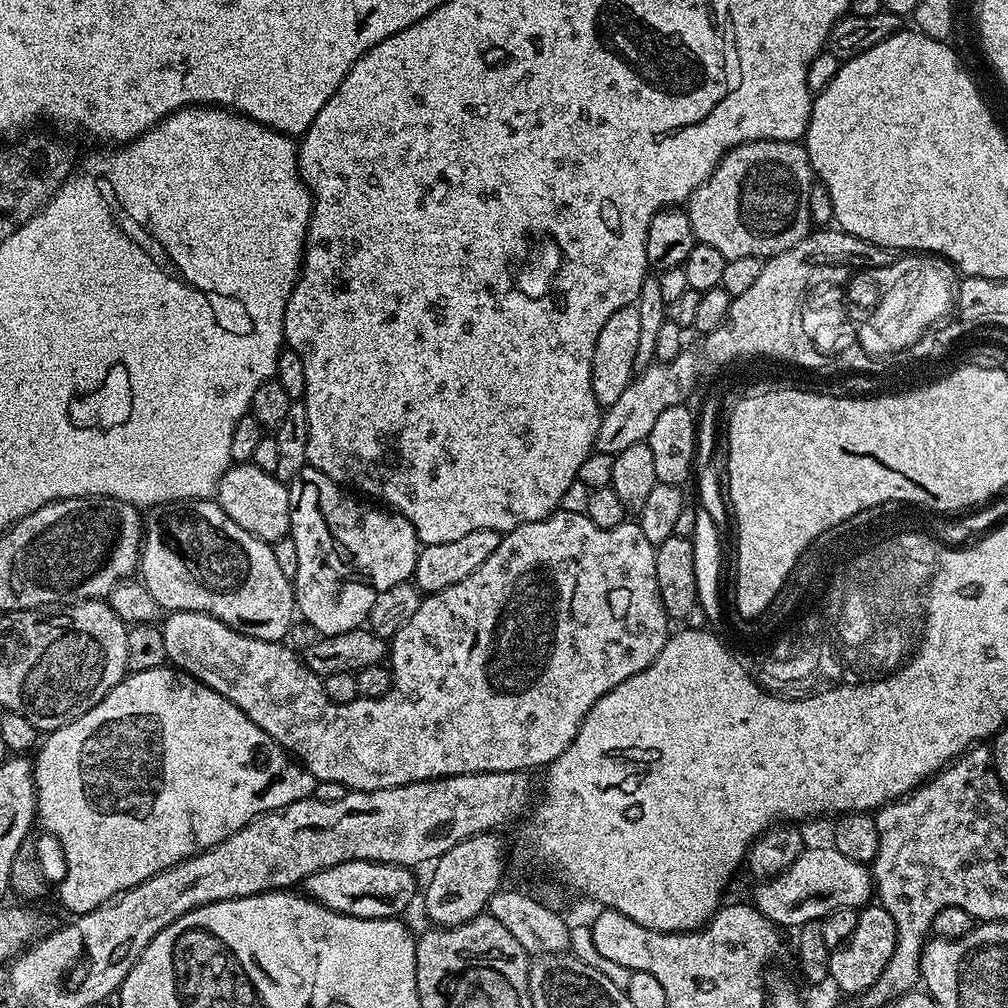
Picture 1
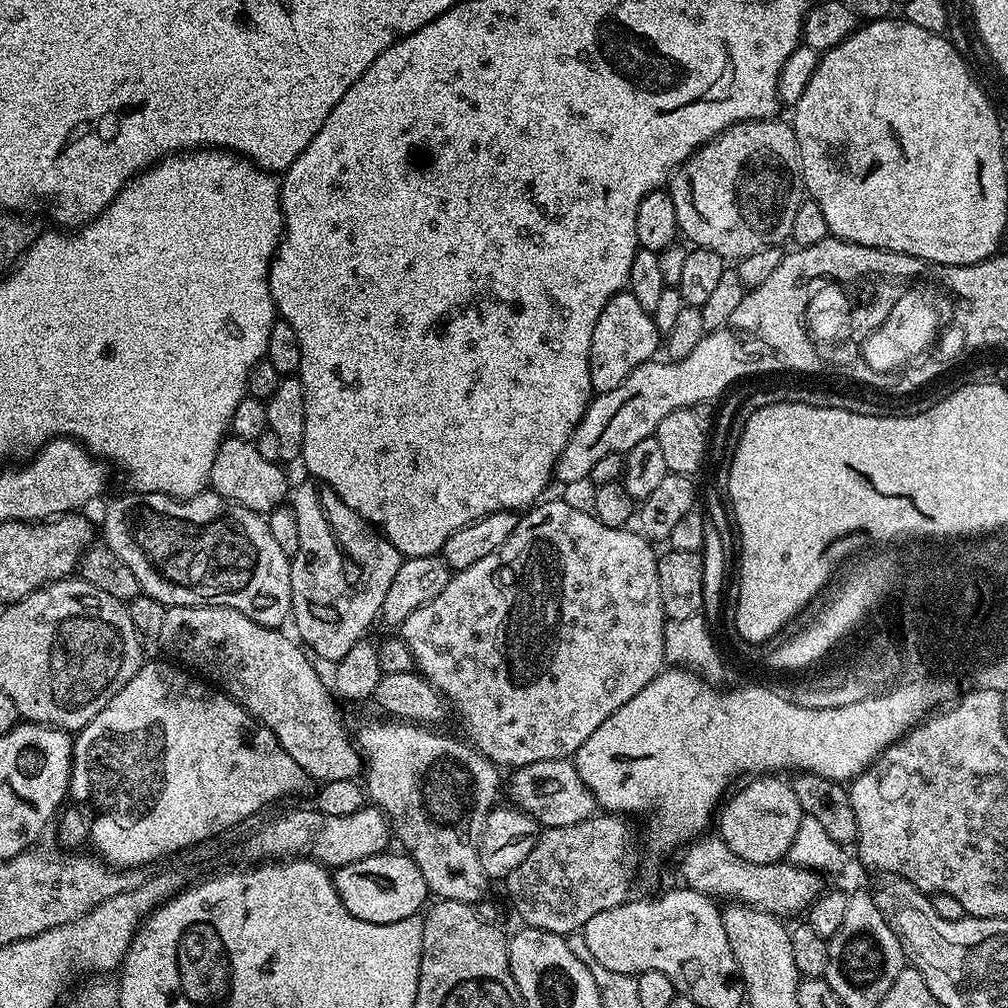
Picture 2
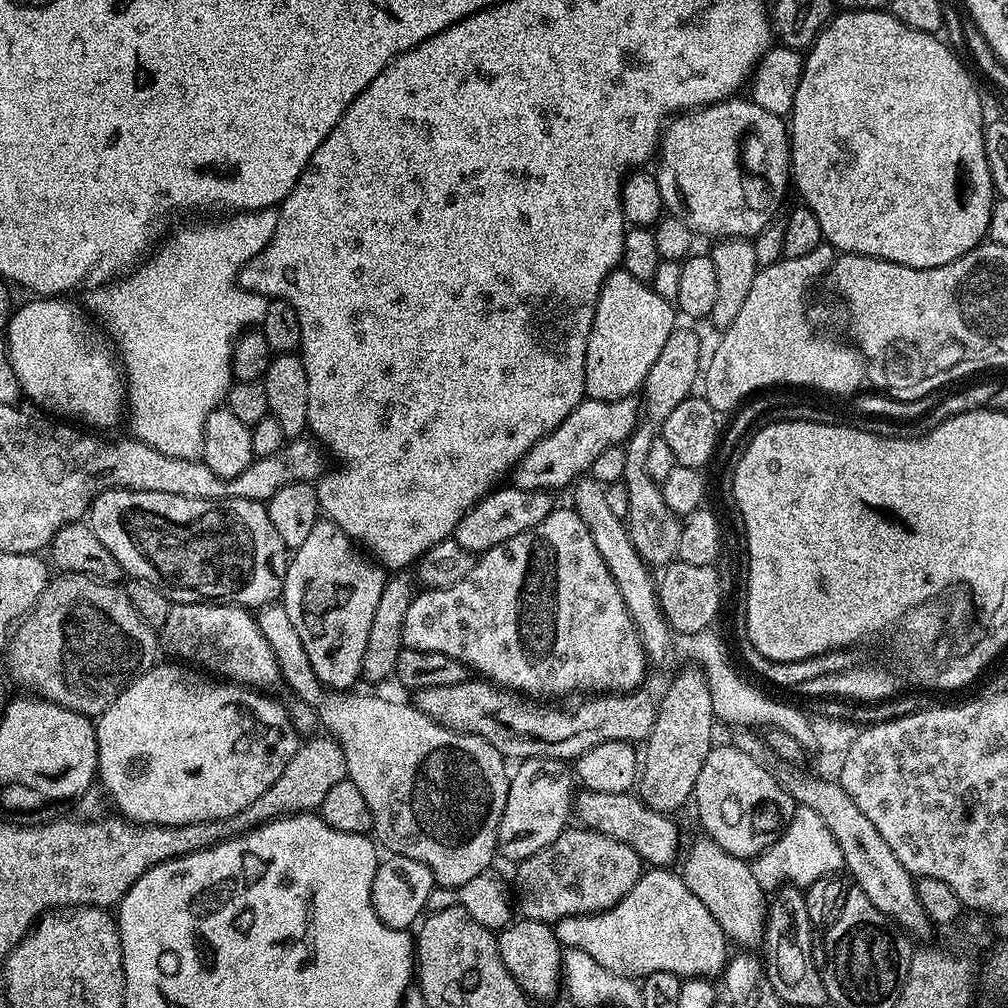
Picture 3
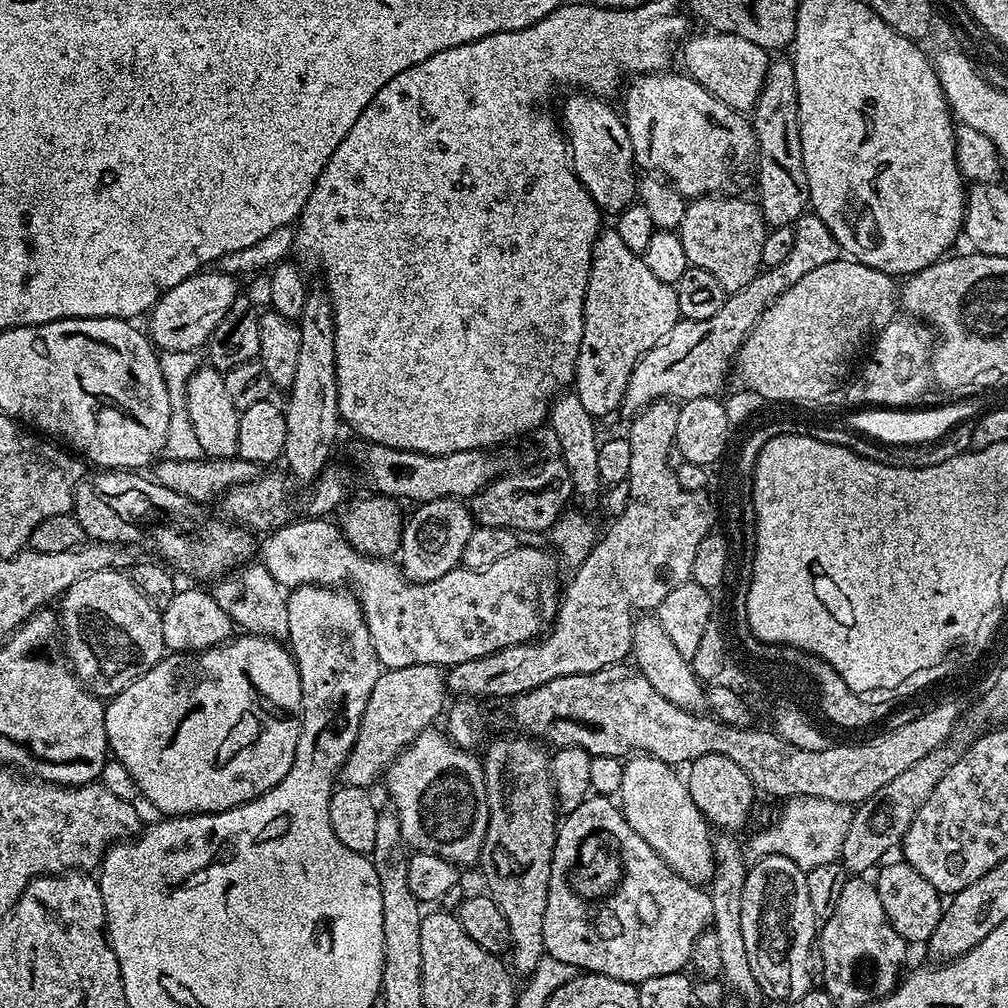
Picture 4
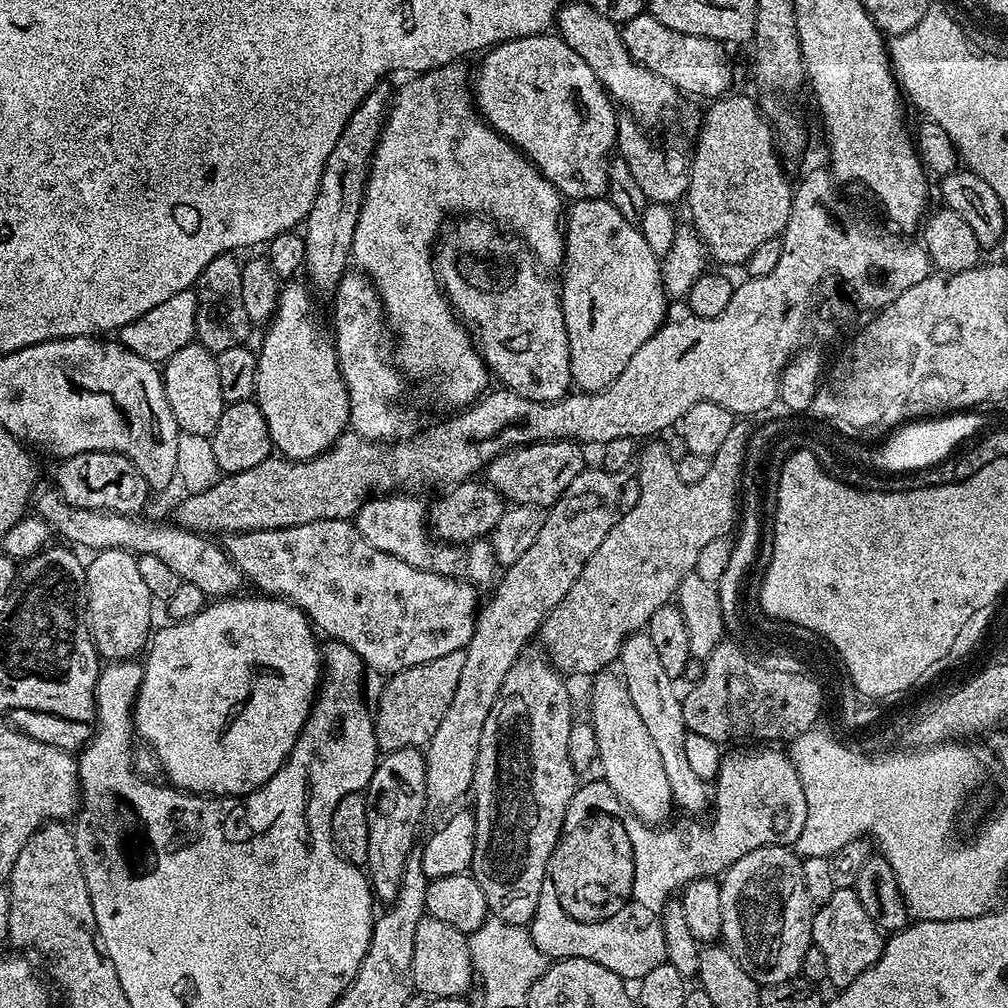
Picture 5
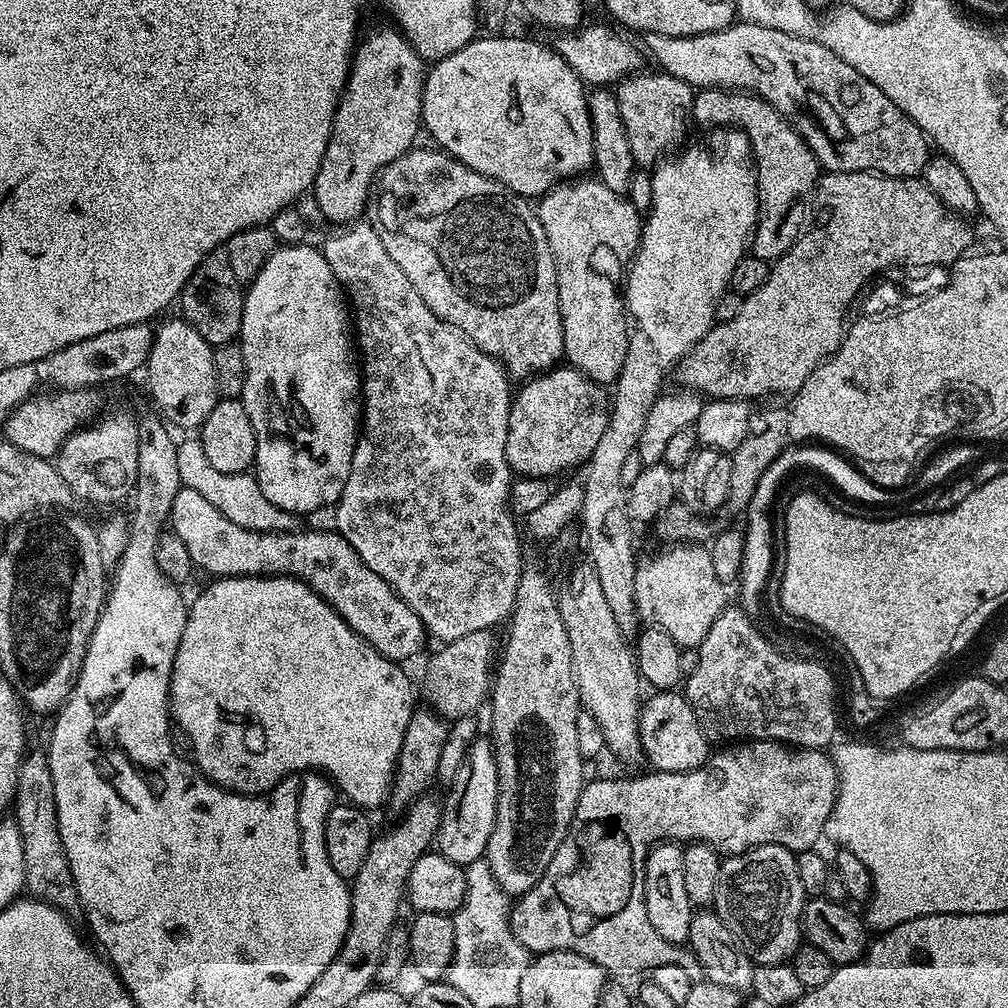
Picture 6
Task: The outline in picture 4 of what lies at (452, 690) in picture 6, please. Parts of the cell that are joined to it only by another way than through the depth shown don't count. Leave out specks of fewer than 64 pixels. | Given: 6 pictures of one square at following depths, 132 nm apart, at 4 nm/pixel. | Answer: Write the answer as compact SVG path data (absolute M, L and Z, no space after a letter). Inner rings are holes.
M415 664L381 671L378 682L374 682L374 690L370 690L366 710L362 710L356 740L352 743L348 757L340 765L339 783L371 789L372 783L375 780L377 783L393 757L431 725L428 723L439 714L440 707L442 712L445 707L444 696L446 676L437 665Z

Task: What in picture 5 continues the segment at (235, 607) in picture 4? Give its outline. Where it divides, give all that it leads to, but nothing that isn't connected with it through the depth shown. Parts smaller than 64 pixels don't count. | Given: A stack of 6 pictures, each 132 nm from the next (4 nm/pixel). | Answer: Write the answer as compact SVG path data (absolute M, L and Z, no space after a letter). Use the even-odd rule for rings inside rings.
M41 491L34 500L34 512L51 525L57 537L65 536L69 545L91 550L105 548L121 548L133 554L145 556L154 554L154 558L162 558L174 574L178 574L181 582L198 586L208 598L234 596L246 584L246 577L238 565L228 557L219 543L211 544L207 535L189 532L186 528L169 524L155 524L152 520L143 520L140 514L124 516L120 512L103 512L93 508L74 508L68 504L59 491Z

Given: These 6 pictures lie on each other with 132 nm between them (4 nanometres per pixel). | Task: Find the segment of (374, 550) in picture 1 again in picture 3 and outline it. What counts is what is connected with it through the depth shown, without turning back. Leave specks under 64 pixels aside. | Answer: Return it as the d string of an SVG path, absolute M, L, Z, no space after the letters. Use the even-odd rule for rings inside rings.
M327 518L317 520L314 530L310 530L310 538L306 538L306 542L291 553L282 603L286 614L290 614L290 622L294 622L294 630L298 630L298 638L302 638L302 646L306 646L306 658L310 658L310 666L314 666L314 674L324 683L324 687L348 690L355 680L361 679L370 624L385 581L385 569L369 559L333 520Z

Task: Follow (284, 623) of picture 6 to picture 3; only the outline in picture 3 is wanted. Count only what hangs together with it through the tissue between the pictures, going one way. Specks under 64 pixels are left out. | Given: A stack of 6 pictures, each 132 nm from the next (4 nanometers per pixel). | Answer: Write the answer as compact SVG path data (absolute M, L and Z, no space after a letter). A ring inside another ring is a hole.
M168 662L172 664L157 663L146 674L142 674L133 680L128 687L124 688L116 696L116 700L100 713L95 721L96 741L98 742L98 773L99 783L104 783L106 791L112 795L112 800L116 803L116 808L123 819L134 824L193 824L194 822L210 822L211 820L221 820L230 818L230 814L238 814L238 810L250 806L261 796L274 786L278 774L286 770L286 762L294 758L298 747L298 733L292 724L292 718L287 707L283 708L276 700L271 700L271 695L263 691L249 688L242 684L231 682L221 682L203 671L192 666L185 666L180 662Z

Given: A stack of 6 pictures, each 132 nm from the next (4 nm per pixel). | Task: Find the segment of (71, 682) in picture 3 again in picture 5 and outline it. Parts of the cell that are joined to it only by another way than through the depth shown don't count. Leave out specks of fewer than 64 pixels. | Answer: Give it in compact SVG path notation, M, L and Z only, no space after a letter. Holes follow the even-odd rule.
M105 548L97 551L91 561L87 561L86 586L88 587L88 629L92 635L92 641L96 644L96 651L108 662L128 662L136 655L145 651L153 631L152 607L154 601L150 589L138 574L138 562L136 556L121 548Z

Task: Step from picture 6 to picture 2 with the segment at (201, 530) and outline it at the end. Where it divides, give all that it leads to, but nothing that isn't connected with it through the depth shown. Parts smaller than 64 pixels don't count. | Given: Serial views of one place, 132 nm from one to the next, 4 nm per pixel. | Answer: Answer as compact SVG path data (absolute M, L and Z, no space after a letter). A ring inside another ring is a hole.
M548 500L537 503L527 509L517 519L514 534L494 550L494 554L486 554L474 566L466 566L461 572L453 571L450 582L446 582L446 590L438 594L426 606L414 610L410 618L402 626L402 638L412 655L415 671L435 686L445 701L461 716L460 724L464 727L463 735L472 747L477 748L486 759L497 766L515 770L530 762L546 762L547 760L563 760L571 757L638 690L650 683L665 667L664 659L664 607L662 594L658 591L658 552L655 552L653 541L639 531L628 532L627 527L611 529L593 515L591 511L583 512L580 508L571 508L564 500Z

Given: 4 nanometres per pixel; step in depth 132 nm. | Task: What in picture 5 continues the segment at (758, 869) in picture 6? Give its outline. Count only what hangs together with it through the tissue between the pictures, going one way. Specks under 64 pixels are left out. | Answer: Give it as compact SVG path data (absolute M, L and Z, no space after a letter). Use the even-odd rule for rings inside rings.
M768 844L765 848L750 850L737 855L728 865L720 880L722 900L722 937L723 947L728 948L734 958L756 980L757 984L781 984L800 976L802 958L806 950L813 947L812 918L814 906L806 898L806 886L802 886L801 857L791 847Z

